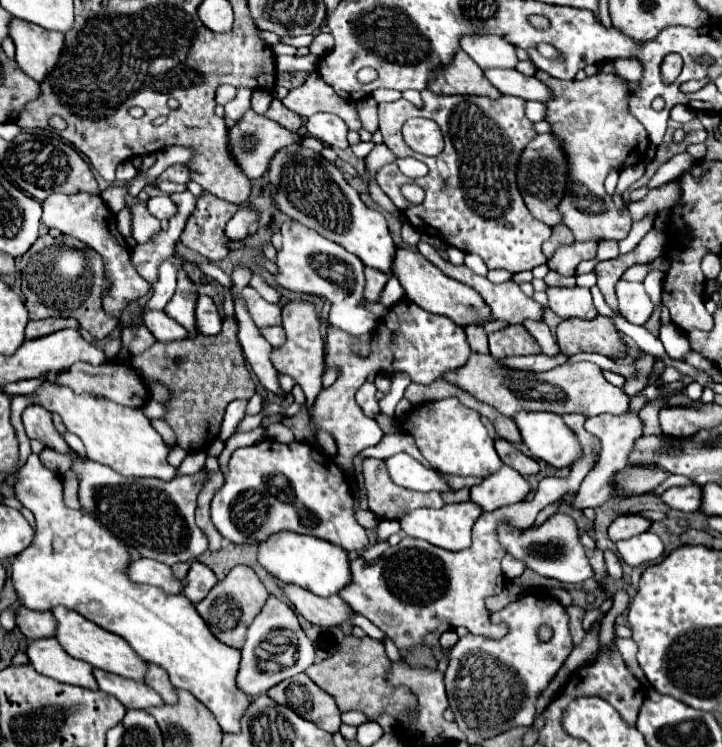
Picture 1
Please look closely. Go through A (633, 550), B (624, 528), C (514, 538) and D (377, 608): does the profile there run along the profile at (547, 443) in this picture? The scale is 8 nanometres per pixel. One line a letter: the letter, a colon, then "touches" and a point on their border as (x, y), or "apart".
A: apart
B: apart
C: apart
D: touches (576, 437)

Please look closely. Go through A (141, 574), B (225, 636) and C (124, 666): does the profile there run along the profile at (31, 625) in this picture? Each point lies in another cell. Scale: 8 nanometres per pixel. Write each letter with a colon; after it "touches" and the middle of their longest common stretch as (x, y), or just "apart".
A: apart
B: apart
C: touches (55, 622)

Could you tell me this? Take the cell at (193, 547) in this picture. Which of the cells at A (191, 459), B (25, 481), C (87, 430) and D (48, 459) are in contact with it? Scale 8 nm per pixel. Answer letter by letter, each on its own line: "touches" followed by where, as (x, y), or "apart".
A: touches (191, 473)
B: touches (104, 526)
C: touches (127, 475)
D: touches (61, 453)

